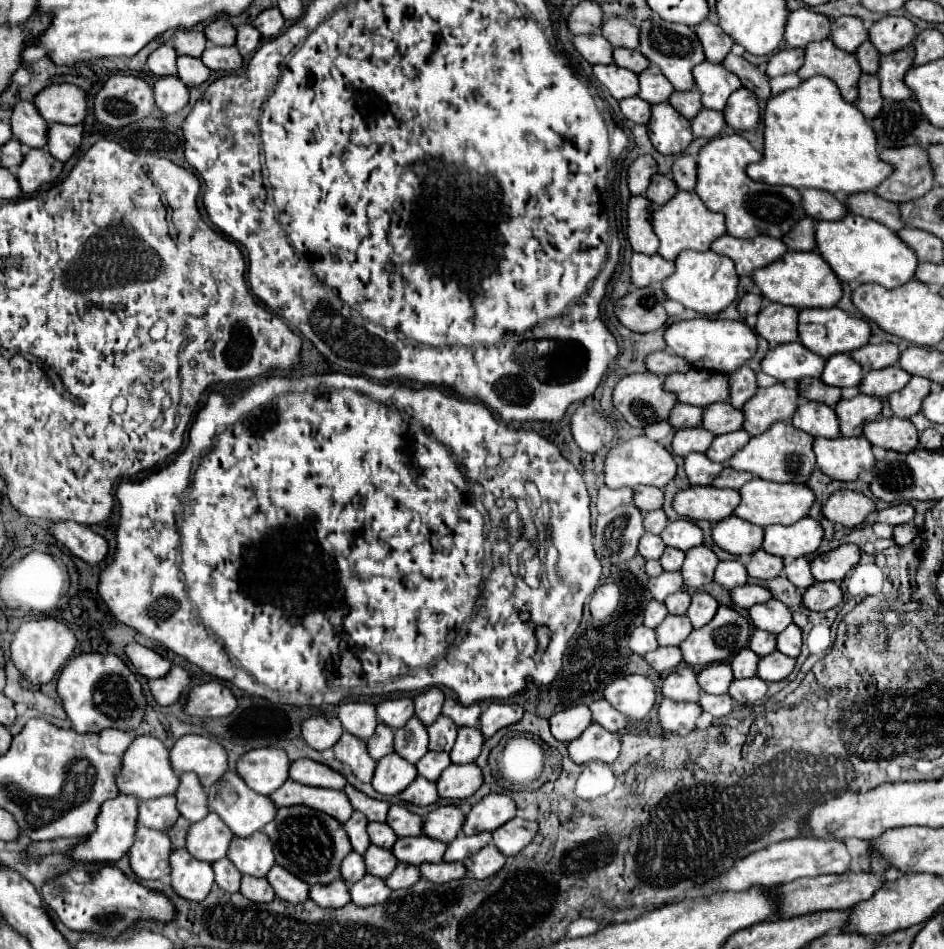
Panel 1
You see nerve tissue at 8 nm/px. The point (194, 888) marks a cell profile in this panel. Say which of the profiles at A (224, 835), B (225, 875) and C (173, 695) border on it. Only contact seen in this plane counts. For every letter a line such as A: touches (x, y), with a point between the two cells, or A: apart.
A: touches (196, 857)
B: touches (213, 872)
C: apart

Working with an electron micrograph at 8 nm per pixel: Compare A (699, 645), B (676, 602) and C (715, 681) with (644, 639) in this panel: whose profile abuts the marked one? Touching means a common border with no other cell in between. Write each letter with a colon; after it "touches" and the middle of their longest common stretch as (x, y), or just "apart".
A: apart
B: apart
C: apart

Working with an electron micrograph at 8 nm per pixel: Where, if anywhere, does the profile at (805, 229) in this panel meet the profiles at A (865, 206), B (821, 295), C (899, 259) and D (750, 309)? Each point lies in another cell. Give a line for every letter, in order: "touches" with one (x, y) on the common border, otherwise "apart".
A: apart
B: touches (802, 251)
C: touches (815, 237)
D: apart

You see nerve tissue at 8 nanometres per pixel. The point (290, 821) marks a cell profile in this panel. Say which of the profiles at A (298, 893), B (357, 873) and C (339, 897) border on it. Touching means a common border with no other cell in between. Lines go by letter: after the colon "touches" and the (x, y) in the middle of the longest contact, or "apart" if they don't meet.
A: touches (293, 873)
B: touches (341, 864)
C: touches (325, 883)

